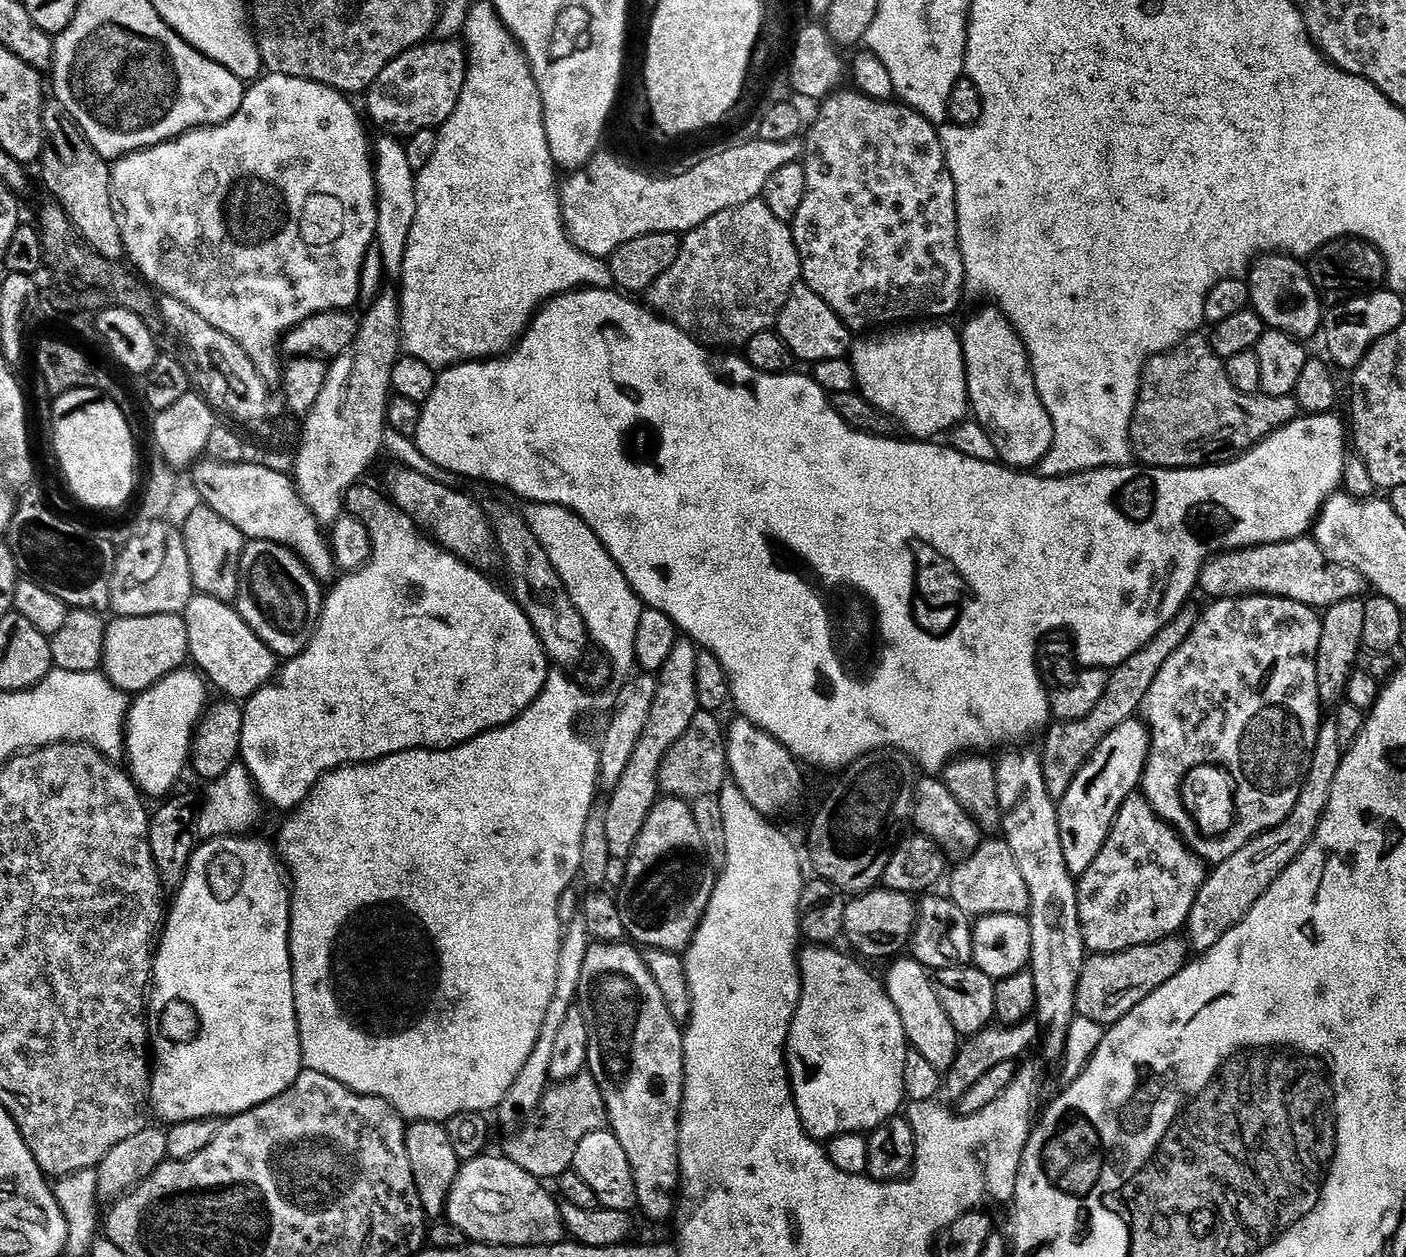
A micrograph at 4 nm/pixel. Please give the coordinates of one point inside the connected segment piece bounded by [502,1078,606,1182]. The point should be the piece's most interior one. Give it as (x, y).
(570, 1109)

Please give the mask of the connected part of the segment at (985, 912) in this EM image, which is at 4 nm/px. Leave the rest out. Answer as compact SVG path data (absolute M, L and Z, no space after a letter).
M1002 838L996 840L985 839L969 856L963 857L956 869L951 869L947 877L947 895L970 918L981 916L997 916L998 914L1010 914L1011 916L1024 916L1028 911L1029 894L1026 882L1022 882L1018 862L1014 862L1014 854L1010 846Z

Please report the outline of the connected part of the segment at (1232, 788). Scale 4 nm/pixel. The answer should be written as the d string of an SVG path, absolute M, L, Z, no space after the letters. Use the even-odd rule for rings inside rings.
M1245 594L1239 598L1220 598L1209 604L1212 605L1201 611L1200 621L1194 626L1190 638L1186 638L1186 642L1182 642L1182 646L1178 646L1170 658L1166 658L1162 670L1158 670L1158 678L1154 678L1150 690L1146 690L1142 716L1150 733L1150 743L1148 761L1144 766L1142 795L1153 812L1169 827L1176 829L1192 855L1199 857L1205 865L1215 866L1238 854L1238 850L1242 850L1242 846L1246 846L1255 836L1278 827L1290 814L1290 810L1294 810L1294 802L1298 800L1299 790L1302 789L1311 764L1311 754L1318 741L1322 721L1322 701L1318 694L1316 673L1318 642L1322 638L1322 616L1315 608L1307 608L1293 600L1283 600L1280 596Z

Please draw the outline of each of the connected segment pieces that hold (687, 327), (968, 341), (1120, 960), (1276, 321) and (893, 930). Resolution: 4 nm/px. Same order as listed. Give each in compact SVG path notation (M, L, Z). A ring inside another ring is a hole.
M763 199L751 200L730 210L722 210L720 214L706 218L706 222L694 231L683 233L678 256L652 283L646 293L646 304L705 348L736 350L754 334L767 332L775 325L786 298L801 276L800 255L791 227L785 221L774 218L774 214L770 214L770 206L766 206Z
M995 306L976 312L960 332L971 415L1007 467L1028 470L1050 450L1054 426L1032 377L1028 351L1014 326Z
M1169 938L1153 944L1127 948L1121 952L1092 954L1084 961L1076 982L1076 1011L1101 1026L1117 1024L1138 1002L1142 1002L1158 986L1170 982L1186 963L1186 948L1179 939Z
M1283 254L1257 255L1247 269L1246 283L1250 307L1264 319L1269 329L1294 336L1301 342L1308 342L1315 332L1317 335L1321 331L1325 309L1319 292L1308 277L1307 267L1297 257Z
M883 886L853 895L844 906L843 939L848 939L861 952L861 957L884 961L895 957L899 953L896 951L909 943L914 927L916 908L912 900L907 892L892 892Z

